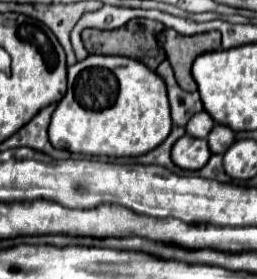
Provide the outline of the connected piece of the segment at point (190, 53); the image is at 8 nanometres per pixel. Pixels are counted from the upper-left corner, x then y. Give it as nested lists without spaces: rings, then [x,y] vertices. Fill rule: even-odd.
[[[163,29],[161,47],[167,53],[167,59],[175,71],[175,79],[179,87],[183,91],[197,91],[197,85],[191,77],[191,65],[201,53],[221,49],[221,33],[209,31],[209,33],[185,37],[173,29]]]

